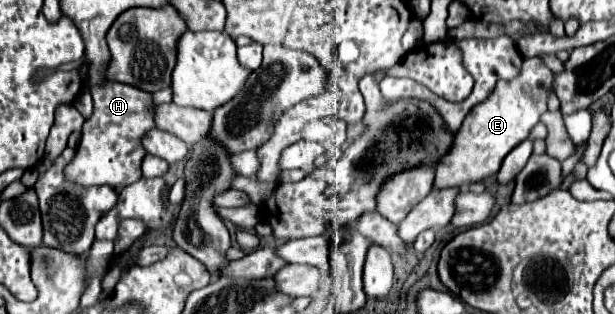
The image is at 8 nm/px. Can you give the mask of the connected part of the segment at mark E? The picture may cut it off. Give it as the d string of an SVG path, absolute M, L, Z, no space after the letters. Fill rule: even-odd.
M541 57L525 59L523 67L515 79L497 81L493 93L485 101L475 105L469 111L469 115L465 117L461 129L457 131L459 137L455 137L455 153L451 153L451 157L447 157L447 161L443 161L443 165L439 165L439 169L437 169L435 187L469 185L469 183L475 183L475 181L481 181L481 179L495 175L499 171L503 159L507 157L507 153L529 137L531 129L537 125L541 115L547 111L547 97L551 91L553 91L553 71L545 65L545 61Z

